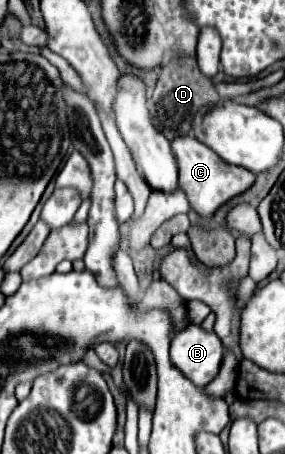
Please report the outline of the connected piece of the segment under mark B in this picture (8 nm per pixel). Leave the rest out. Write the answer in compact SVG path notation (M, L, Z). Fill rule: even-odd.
M196 324L176 332L170 342L170 360L196 386L206 386L220 370L224 346L214 332L206 332Z

